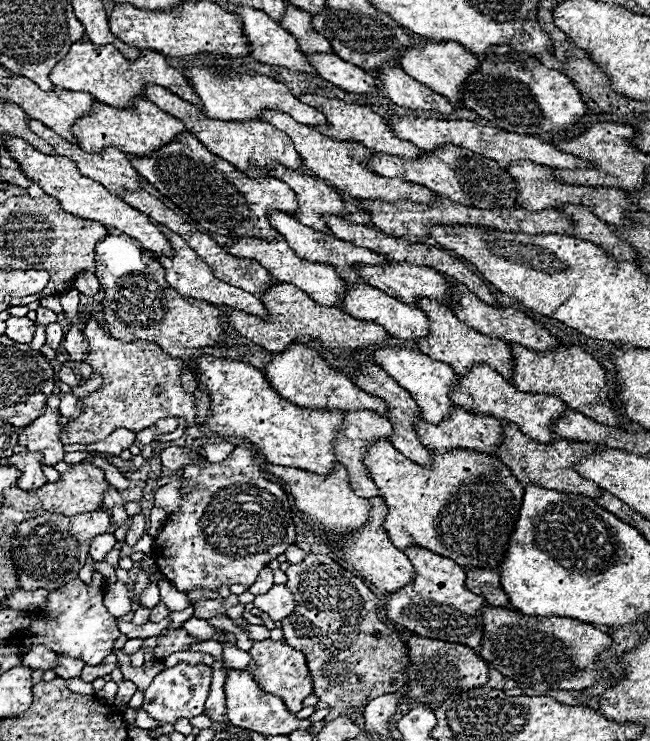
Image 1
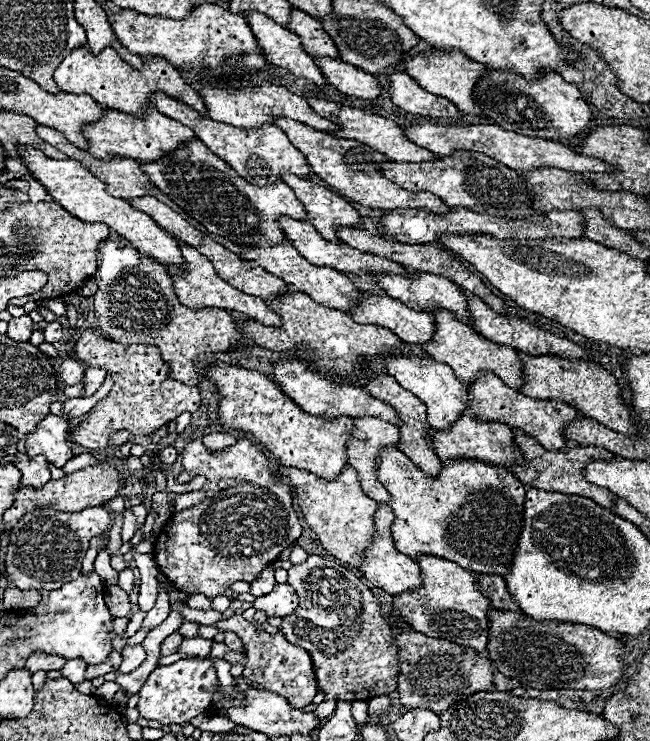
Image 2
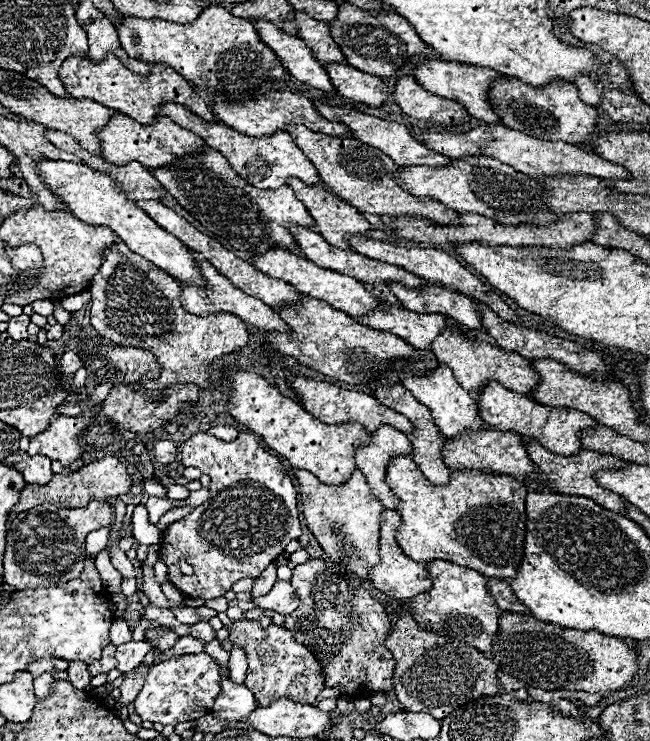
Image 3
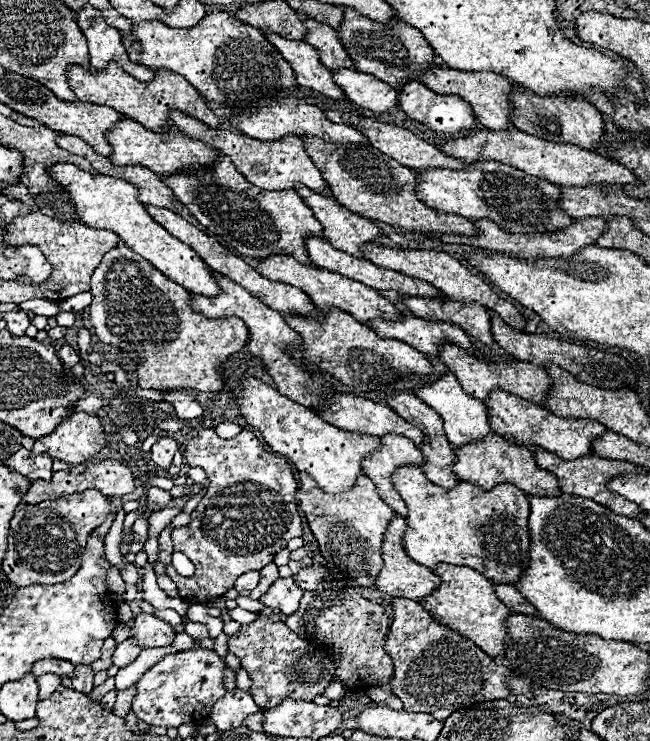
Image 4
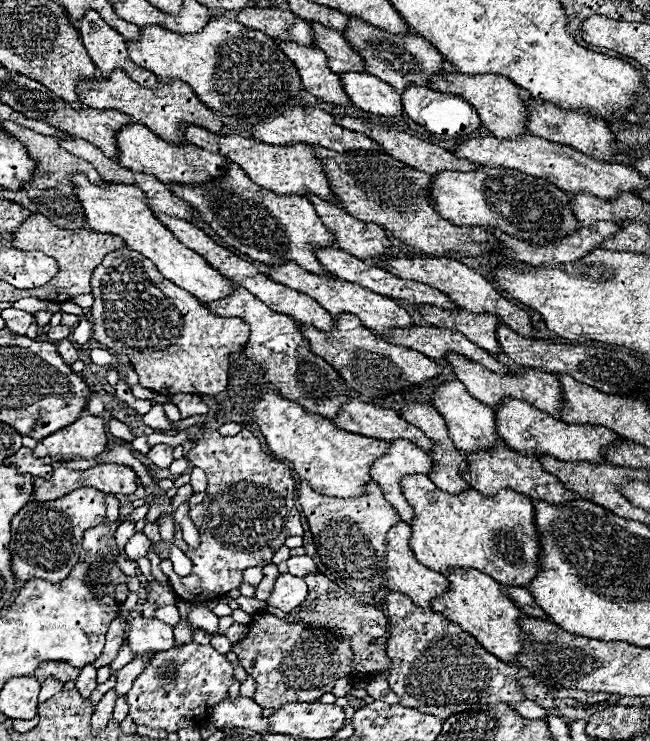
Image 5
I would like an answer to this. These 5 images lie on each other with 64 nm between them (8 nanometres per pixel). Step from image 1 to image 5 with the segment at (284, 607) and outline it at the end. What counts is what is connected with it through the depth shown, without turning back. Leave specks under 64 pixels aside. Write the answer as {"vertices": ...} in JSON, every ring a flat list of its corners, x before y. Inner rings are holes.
{"vertices":[[280,574,274,582,272,594,266,598,266,604,282,612,292,612,296,606,300,606,306,600,306,594,308,588,302,578,292,574]]}

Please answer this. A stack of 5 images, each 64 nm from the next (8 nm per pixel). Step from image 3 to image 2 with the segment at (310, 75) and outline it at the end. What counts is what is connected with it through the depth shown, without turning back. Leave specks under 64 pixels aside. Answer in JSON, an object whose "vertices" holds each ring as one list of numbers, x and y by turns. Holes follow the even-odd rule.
{"vertices":[[242,14,270,64,288,68,292,74,312,80,314,84,324,84,324,76,320,68,312,62,312,56,304,52,300,38,290,30,276,26,272,18,264,14]]}

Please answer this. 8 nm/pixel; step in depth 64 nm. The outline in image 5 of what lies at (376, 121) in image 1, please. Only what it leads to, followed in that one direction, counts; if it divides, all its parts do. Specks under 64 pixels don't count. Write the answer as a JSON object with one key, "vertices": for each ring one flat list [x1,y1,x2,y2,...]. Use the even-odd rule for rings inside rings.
{"vertices":[[334,116,334,122,348,128,348,130,356,130,356,132,364,132,368,138,372,138,386,154,390,154,392,158,420,170,420,172,426,172,426,174,436,174,440,170,458,170,458,172,468,172,468,170,476,170,476,164,468,162,468,160,462,160,462,158,456,158,454,154,450,154,446,148,442,146,436,146,436,144,430,144,430,142,424,142,416,136,410,136,406,132,400,132,400,130,392,130,392,128,386,128,386,126,380,126,380,124,372,124,372,122,364,122,360,118,350,118,350,116]]}

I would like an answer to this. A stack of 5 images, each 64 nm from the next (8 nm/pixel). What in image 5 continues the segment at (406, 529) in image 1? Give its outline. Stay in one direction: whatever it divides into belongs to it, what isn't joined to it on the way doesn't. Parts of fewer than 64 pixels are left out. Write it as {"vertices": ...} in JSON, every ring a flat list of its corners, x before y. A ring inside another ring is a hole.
{"vertices":[[424,474,404,476,400,480,400,486,406,502,414,510,414,518,410,522,412,526,410,550,414,552,416,560,422,562,424,566,440,574,444,574,448,568,476,568,504,586,526,586,536,576,538,572,536,558,538,558,540,546,538,546,538,534,534,526,534,506,528,496,512,488,498,490,496,496,484,496,474,488,462,490,460,494,448,494,436,488]]}

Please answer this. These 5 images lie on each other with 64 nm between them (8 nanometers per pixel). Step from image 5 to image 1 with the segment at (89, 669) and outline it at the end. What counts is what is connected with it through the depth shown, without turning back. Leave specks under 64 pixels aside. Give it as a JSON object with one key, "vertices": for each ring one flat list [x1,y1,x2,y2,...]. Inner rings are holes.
{"vertices":[[58,654,58,664,54,666,54,672,68,680,68,678,78,678,80,672,84,668,84,662,80,662,78,658,68,658,66,654]]}

